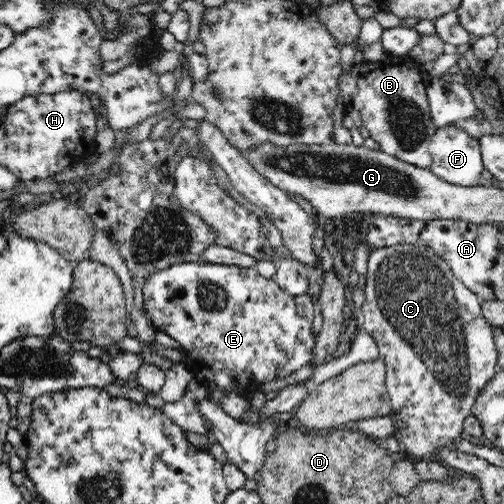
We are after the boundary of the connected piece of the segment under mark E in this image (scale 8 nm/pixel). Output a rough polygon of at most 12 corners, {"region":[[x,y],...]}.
{"region":[[172,265],[141,308],[206,389],[312,363],[316,314],[256,268]]}

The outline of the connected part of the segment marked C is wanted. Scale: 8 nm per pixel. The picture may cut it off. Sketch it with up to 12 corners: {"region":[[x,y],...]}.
{"region":[[430,246],[373,248],[376,341],[412,459],[497,373],[481,301]]}

